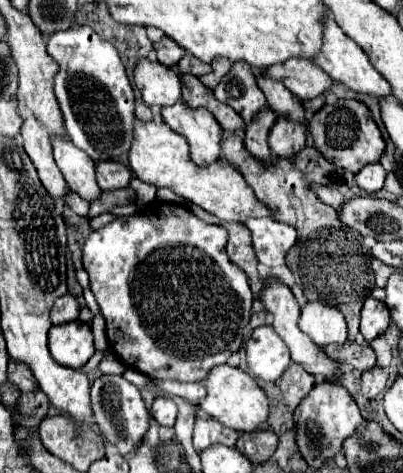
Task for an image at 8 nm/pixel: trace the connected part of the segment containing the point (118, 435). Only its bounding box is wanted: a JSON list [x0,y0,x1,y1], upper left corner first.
[91,375,149,455]

